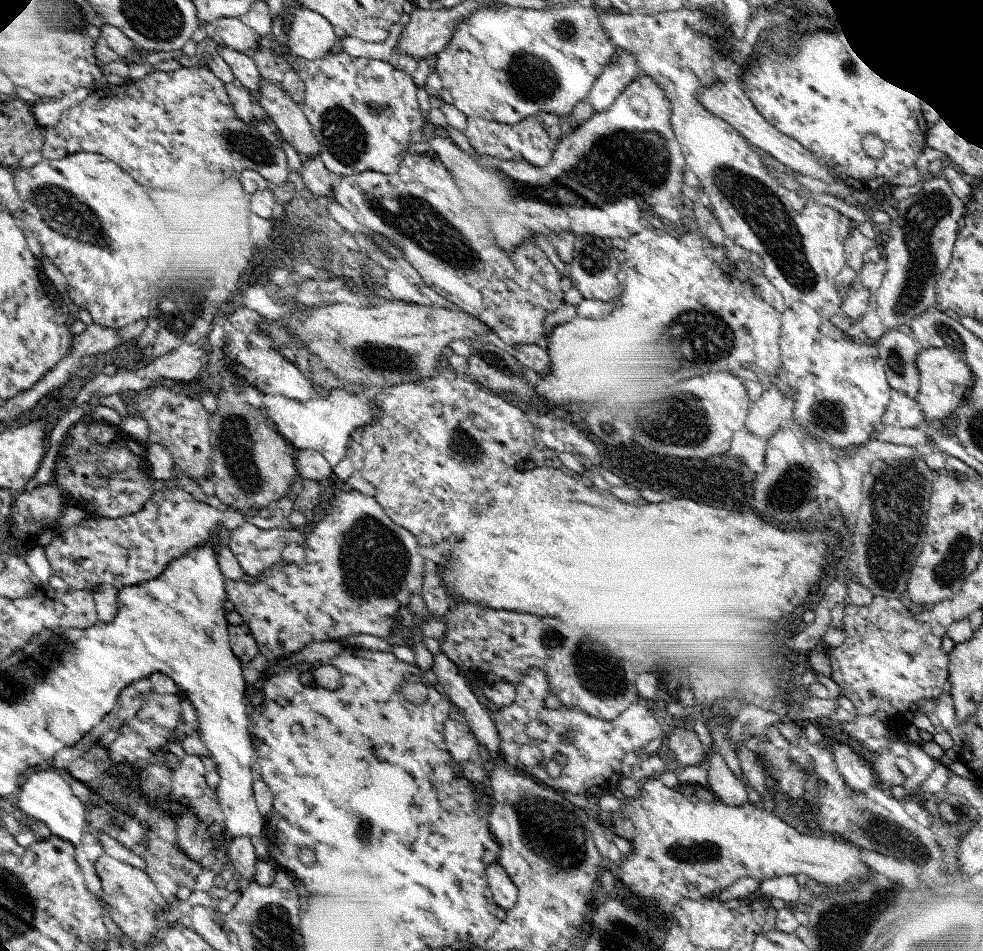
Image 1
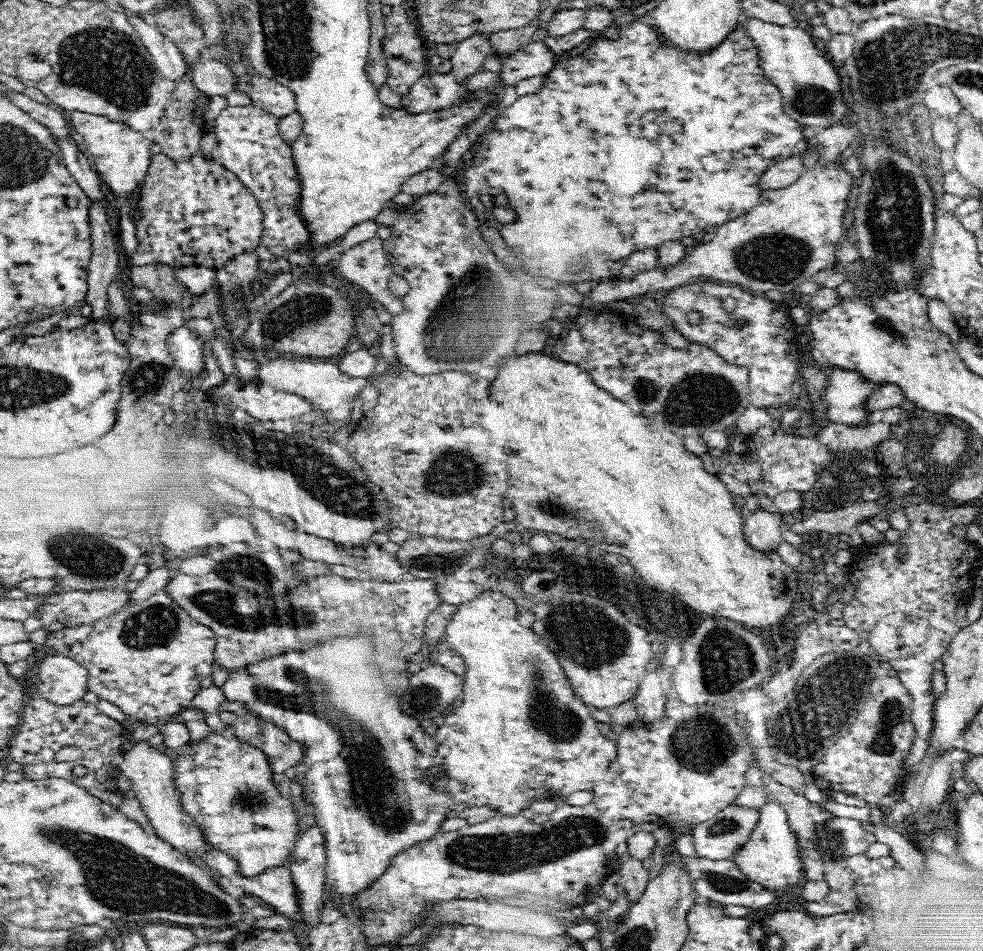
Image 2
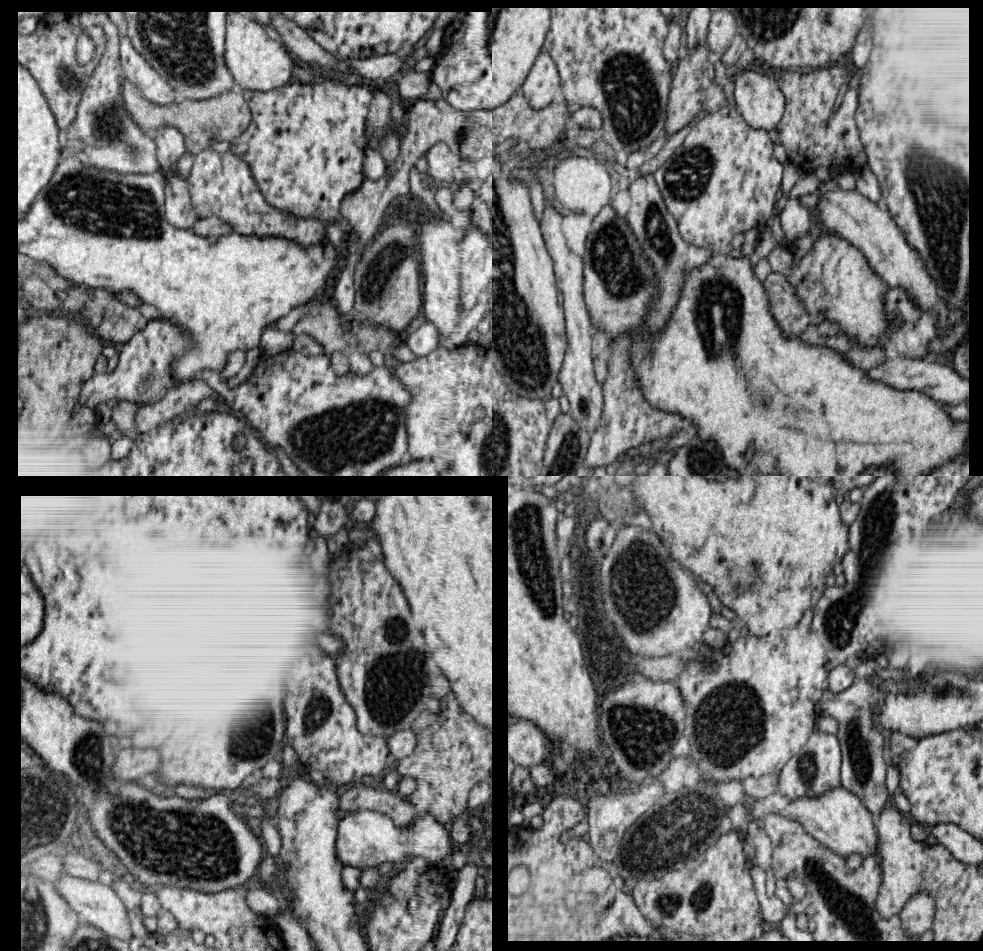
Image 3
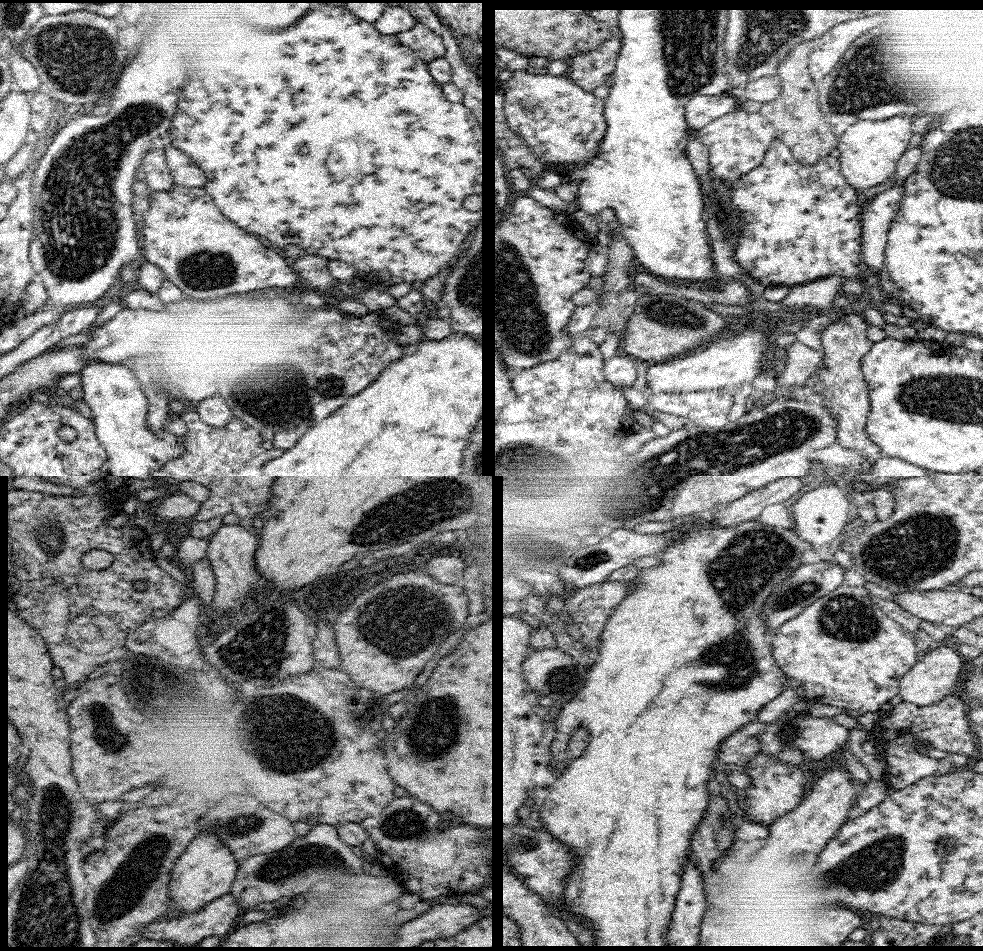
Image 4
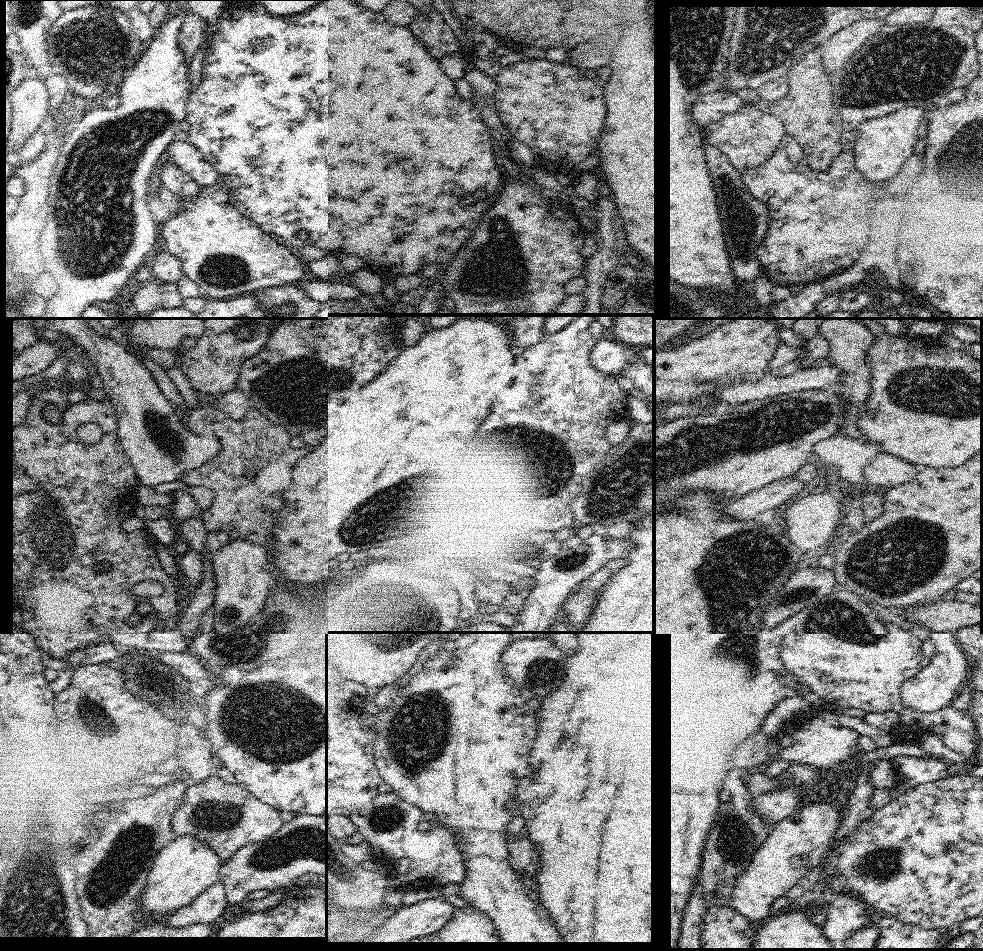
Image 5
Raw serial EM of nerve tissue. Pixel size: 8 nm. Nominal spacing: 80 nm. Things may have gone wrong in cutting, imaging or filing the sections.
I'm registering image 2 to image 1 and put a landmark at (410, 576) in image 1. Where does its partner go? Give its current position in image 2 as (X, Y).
(498, 346)

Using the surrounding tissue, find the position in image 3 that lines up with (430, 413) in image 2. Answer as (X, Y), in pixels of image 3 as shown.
(459, 416)

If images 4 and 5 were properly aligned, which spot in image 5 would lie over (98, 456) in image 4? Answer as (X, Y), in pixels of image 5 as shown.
(121, 455)

